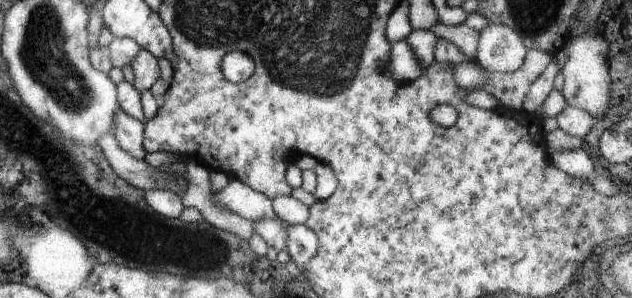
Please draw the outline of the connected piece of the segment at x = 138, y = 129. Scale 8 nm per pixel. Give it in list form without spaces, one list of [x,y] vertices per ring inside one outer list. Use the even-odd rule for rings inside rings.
[[[121,107],[114,110],[115,120],[115,139],[117,145],[127,151],[133,159],[142,160],[146,151],[142,146],[142,133],[144,122],[129,117],[125,111],[121,111]]]

